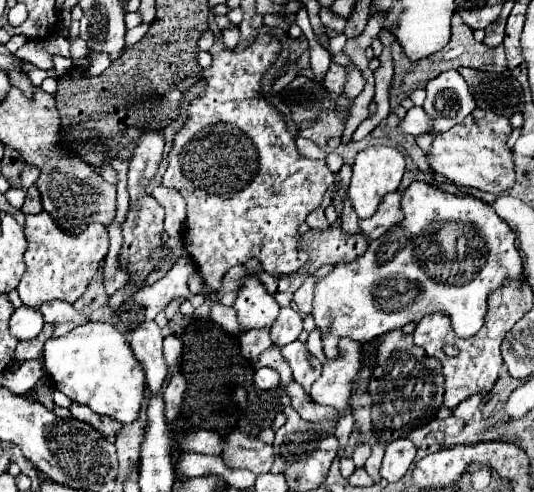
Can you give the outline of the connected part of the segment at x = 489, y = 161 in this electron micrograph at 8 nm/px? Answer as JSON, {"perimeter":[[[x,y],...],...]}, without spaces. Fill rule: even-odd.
{"perimeter":[[[474,109],[462,123],[454,125],[446,133],[438,133],[426,153],[428,165],[434,173],[440,173],[460,187],[474,187],[488,193],[502,193],[514,185],[514,163],[506,139],[512,127],[510,121],[492,111]]]}

